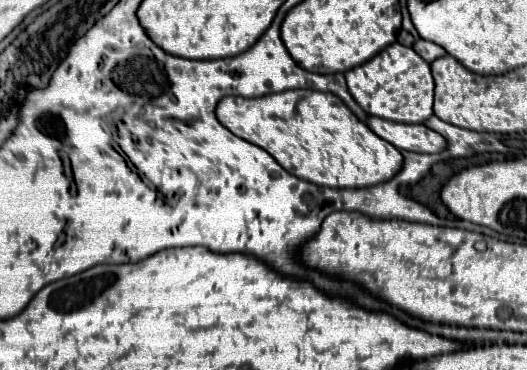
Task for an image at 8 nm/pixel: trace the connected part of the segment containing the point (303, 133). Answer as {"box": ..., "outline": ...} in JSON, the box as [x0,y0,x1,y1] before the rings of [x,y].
{"box":[216,90,402,188],"outline":[[[286,90],[260,98],[226,96],[216,106],[216,118],[236,136],[264,148],[290,174],[330,188],[366,188],[390,180],[402,168],[402,154],[390,142],[378,138],[364,122],[360,122],[348,106],[334,94],[318,90]]]}

